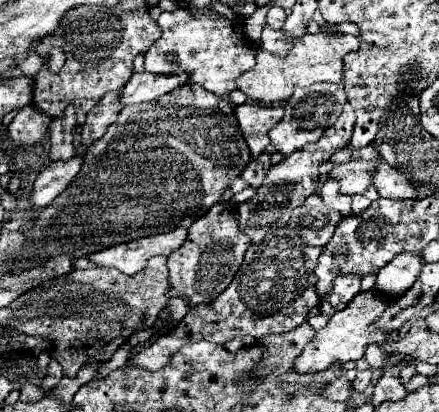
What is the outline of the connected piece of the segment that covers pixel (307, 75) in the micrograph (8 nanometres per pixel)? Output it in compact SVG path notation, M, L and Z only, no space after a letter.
M305 33L301 39L295 41L295 45L289 49L285 57L277 57L259 49L257 65L237 79L237 87L253 101L285 103L295 87L309 87L313 83L323 83L323 81L339 83L343 77L343 57L357 49L359 49L359 39L353 35L341 35L337 39L331 39L323 33L315 33L315 35Z

